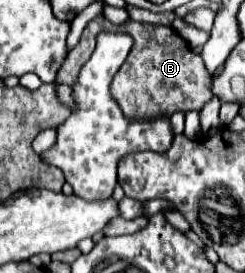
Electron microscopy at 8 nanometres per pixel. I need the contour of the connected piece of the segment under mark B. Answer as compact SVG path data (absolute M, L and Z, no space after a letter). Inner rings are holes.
M103 16L91 20L85 26L79 44L67 54L65 62L61 64L55 82L63 82L67 86L73 86L77 82L79 70L91 58L91 52L95 50L97 34L101 32L125 32L133 38L133 48L109 86L113 100L119 104L119 108L123 110L129 122L169 118L173 112L179 112L179 110L181 112L201 110L213 98L213 92L211 92L213 78L207 72L203 58L199 54L193 54L189 44L173 28L139 24L133 20L129 20L125 26L113 26Z

